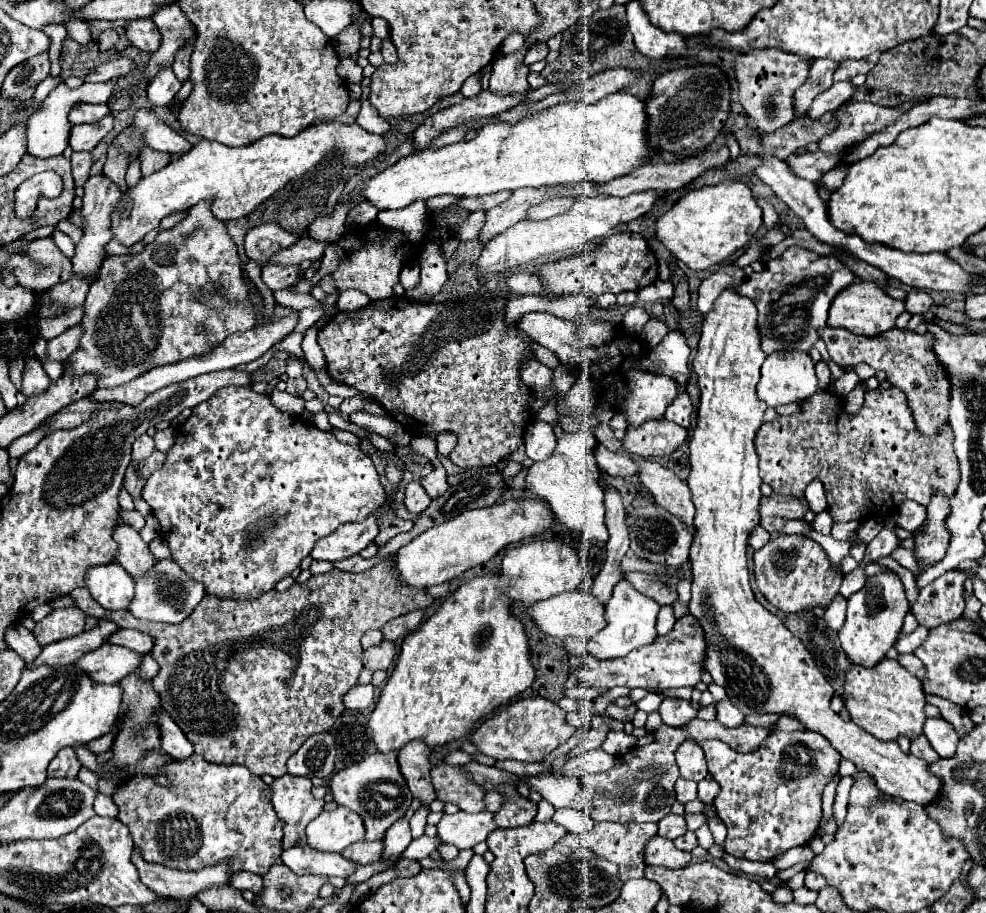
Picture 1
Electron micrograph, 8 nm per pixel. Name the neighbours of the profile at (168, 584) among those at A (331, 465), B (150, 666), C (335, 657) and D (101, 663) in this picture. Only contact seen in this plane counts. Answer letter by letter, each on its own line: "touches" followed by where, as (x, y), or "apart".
A: touches (189, 575)
B: apart
C: touches (162, 621)
D: apart

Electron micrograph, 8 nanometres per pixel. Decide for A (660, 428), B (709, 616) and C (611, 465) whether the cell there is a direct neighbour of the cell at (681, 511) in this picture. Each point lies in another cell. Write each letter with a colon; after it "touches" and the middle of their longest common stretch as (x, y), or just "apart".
A: touches (639, 454)
B: touches (692, 502)
C: touches (634, 462)

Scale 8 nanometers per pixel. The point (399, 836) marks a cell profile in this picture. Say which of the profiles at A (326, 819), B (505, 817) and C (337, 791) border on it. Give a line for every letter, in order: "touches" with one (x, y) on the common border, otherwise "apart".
A: apart
B: apart
C: touches (395, 822)

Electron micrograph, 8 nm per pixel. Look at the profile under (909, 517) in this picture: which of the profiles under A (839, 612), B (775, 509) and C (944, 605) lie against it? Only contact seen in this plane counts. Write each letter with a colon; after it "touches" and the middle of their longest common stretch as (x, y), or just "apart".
A: apart
B: apart
C: apart

